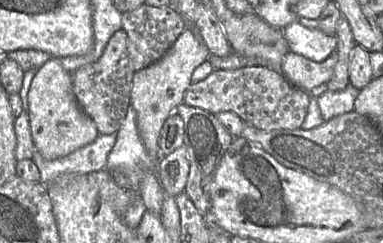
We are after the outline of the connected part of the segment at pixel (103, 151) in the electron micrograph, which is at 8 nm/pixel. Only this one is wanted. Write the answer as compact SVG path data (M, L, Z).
M99 134L92 143L55 160L44 159L34 146L32 160L39 169L40 182L47 186L63 174L88 174L105 168L107 157L115 145L116 134Z

